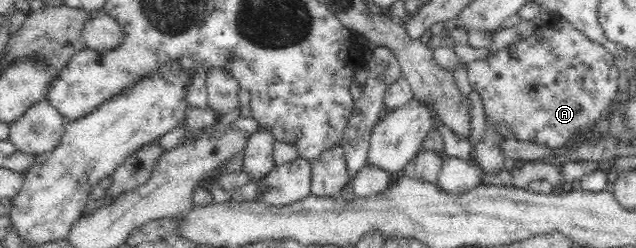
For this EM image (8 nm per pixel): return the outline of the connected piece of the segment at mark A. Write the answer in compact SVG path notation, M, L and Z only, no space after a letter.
M552 17L549 27L535 28L527 39L520 39L489 56L474 58L465 64L471 91L482 100L485 124L491 124L501 138L518 139L550 149L569 143L570 139L596 124L604 116L618 91L616 59L597 42L588 40L566 19Z

